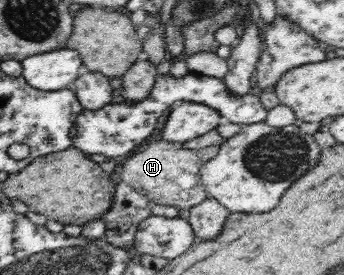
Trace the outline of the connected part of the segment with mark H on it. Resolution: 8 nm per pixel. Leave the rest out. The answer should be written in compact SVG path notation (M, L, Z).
M153 139L132 153L122 167L121 179L137 192L144 193L153 203L190 210L208 198L200 181L202 164L203 161L198 157L197 150L164 139Z

